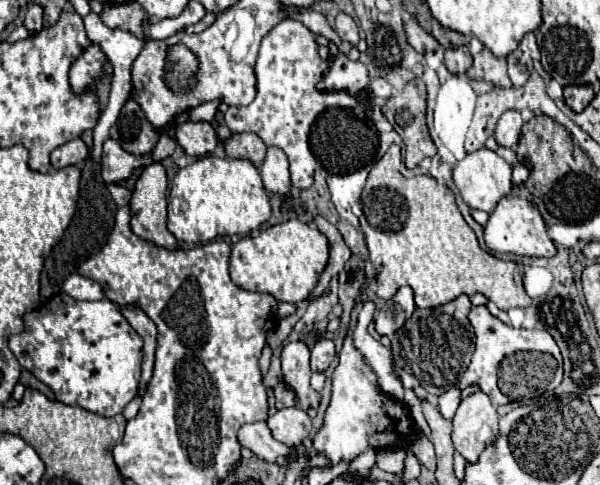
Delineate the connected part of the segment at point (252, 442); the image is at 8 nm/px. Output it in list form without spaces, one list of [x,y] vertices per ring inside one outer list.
[[[265,421],[243,425],[239,429],[237,437],[243,447],[251,449],[259,459],[263,459],[267,463],[275,463],[275,465],[283,467],[297,459],[297,455],[295,455],[297,447],[289,447],[281,441],[275,441]]]

